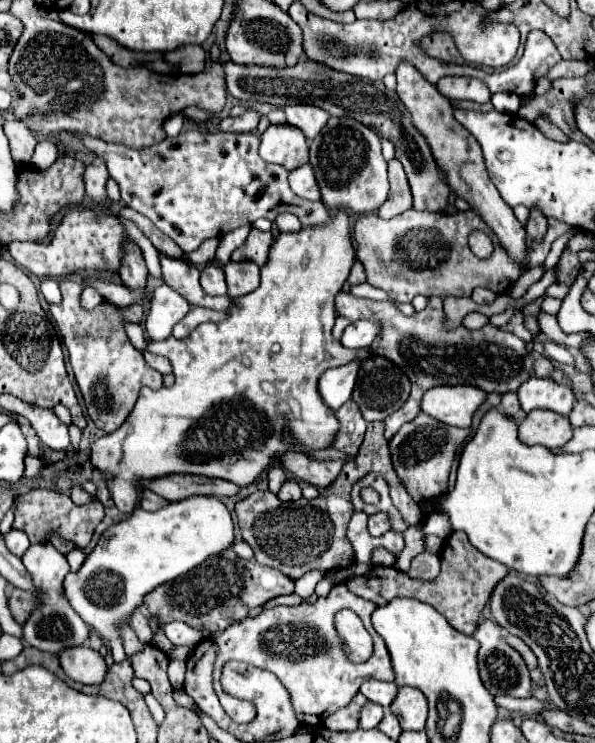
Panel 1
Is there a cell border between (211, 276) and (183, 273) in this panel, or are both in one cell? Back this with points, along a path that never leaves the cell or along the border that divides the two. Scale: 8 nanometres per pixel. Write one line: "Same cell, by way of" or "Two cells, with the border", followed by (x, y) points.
Two cells, with the border (200, 269), (201, 275), (199, 276), (199, 282), (202, 286), (202, 289), (208, 295), (227, 296)

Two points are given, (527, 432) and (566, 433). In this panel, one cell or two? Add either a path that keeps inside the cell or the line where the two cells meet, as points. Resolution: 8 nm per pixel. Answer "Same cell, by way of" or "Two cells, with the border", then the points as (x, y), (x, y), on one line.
Same cell, by way of (547, 435)

